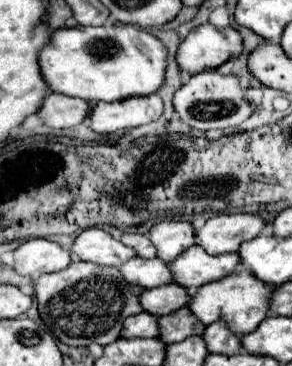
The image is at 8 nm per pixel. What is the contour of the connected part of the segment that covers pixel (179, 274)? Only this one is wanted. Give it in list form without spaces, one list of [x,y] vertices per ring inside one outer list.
[[[192,245],[180,257],[176,257],[176,261],[168,263],[168,269],[172,271],[172,283],[186,289],[198,289],[204,283],[230,275],[238,261],[240,259],[236,253],[212,257],[198,245]]]

